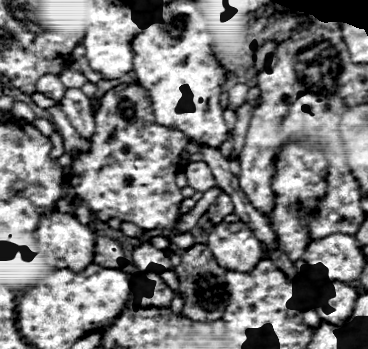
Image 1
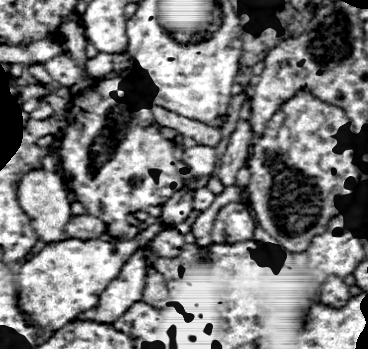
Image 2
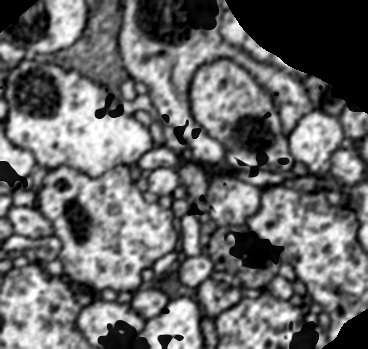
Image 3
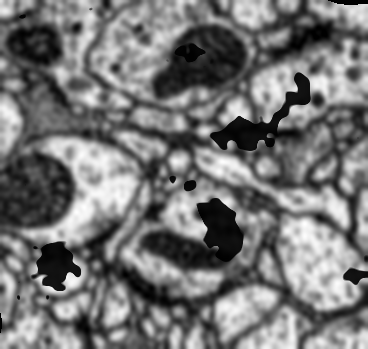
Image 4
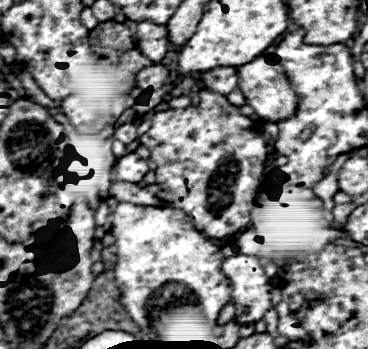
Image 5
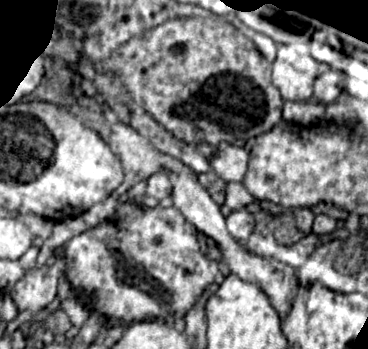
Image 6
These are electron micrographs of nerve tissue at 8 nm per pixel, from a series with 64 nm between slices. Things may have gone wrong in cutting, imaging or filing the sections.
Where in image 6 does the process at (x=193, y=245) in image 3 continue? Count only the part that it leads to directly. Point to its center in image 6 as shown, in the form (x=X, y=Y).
(x=245, y=345)

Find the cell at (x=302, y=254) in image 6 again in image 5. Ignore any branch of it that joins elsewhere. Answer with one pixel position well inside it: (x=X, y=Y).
(x=152, y=39)

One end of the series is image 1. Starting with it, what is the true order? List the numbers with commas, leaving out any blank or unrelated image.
1, 3, 5, 2, 4, 6

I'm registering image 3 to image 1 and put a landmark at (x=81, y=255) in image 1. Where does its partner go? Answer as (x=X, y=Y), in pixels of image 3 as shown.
(x=140, y=320)

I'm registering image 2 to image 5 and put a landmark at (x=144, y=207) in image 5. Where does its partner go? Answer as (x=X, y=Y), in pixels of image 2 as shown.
(x=197, y=120)

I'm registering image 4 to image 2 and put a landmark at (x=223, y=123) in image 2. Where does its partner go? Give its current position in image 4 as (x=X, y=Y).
(x=141, y=138)

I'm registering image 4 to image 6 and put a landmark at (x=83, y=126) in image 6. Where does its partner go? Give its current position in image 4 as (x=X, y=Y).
(x=85, y=143)

